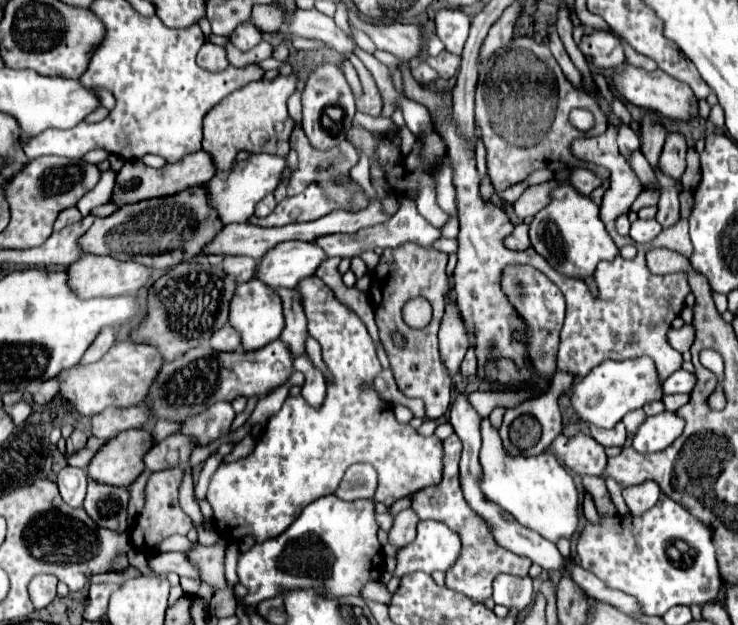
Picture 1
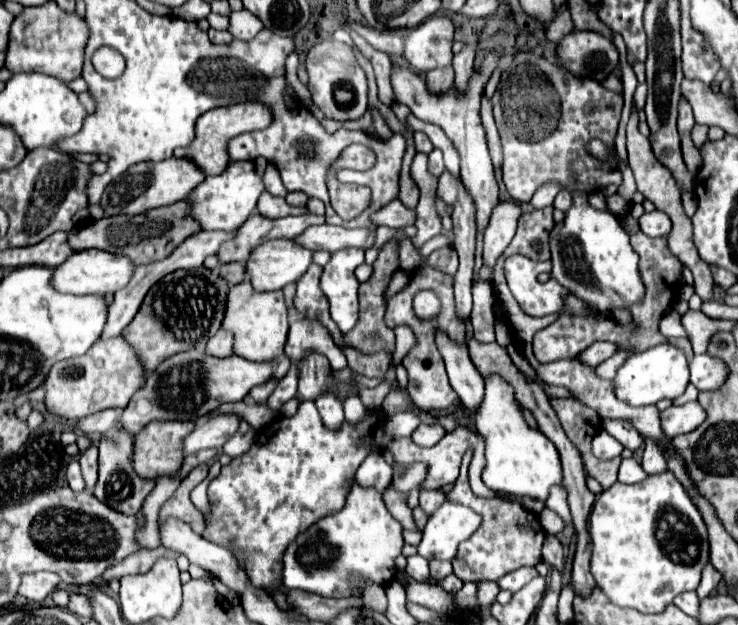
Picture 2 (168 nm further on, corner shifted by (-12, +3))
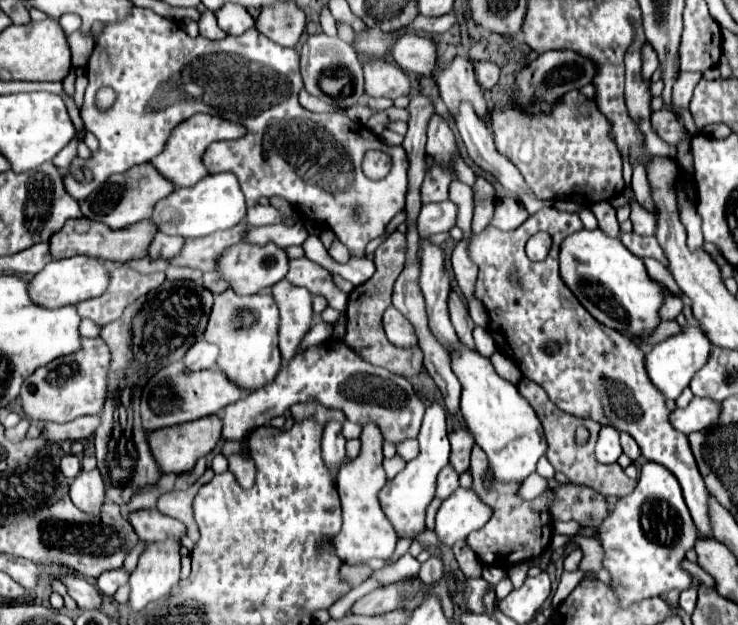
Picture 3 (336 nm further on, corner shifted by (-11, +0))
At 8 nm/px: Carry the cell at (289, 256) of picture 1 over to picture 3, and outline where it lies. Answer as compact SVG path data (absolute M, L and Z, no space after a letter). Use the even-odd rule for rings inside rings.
M243 241L243 243L235 243L235 247L229 247L227 251L223 251L223 255L219 257L217 269L223 275L223 279L227 279L229 287L235 293L239 293L239 295L255 295L255 293L267 291L271 285L275 285L277 281L281 281L287 275L289 259L287 259L285 251L279 249L273 243L253 245L253 243Z

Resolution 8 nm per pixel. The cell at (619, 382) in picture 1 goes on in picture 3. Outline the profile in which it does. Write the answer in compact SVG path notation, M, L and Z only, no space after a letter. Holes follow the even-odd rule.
M687 327L683 333L671 335L665 341L653 345L653 349L645 357L645 367L647 367L647 373L653 381L653 385L667 399L677 399L681 395L681 391L689 385L691 377L707 363L707 359L711 355L711 347L713 347L711 341L707 339L707 335L703 331L699 331L699 327Z

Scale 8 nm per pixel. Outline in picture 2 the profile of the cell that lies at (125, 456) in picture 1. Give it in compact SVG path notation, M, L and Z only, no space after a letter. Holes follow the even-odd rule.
M156 420L134 436L132 468L140 478L174 474L182 466L182 440L192 432L192 422Z

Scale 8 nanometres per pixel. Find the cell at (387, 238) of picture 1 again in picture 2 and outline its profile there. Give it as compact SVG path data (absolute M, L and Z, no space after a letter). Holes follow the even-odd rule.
M322 224L322 226L306 228L294 240L310 250L328 250L328 252L338 252L342 248L368 250L376 242L376 230L366 230L366 228L346 230L342 226Z

